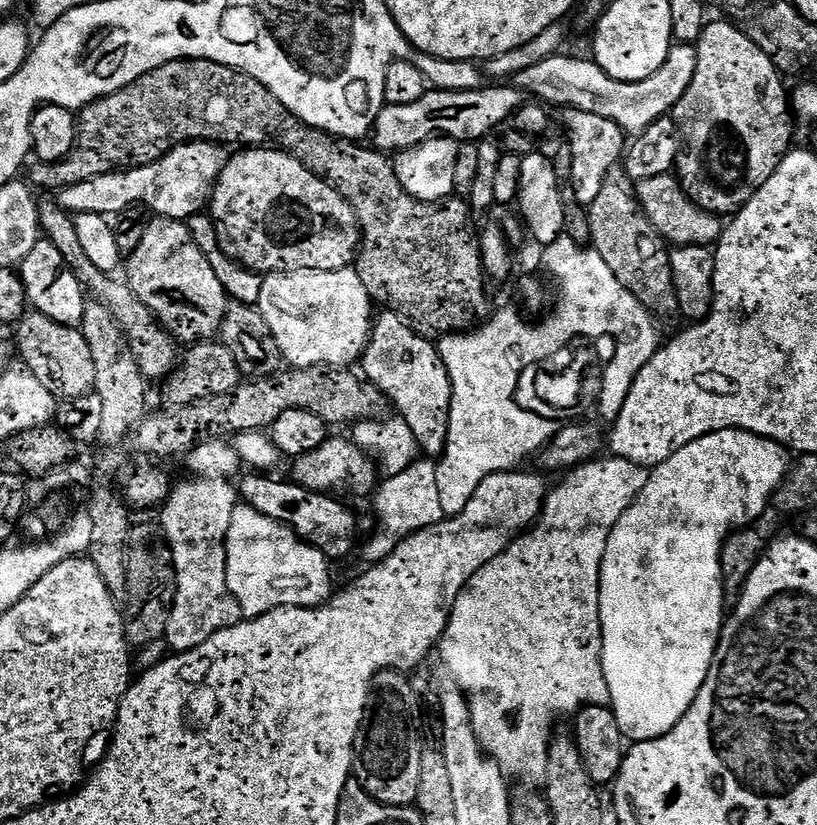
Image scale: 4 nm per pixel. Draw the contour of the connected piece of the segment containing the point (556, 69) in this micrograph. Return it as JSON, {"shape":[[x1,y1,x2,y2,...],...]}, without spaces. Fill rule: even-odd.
{"shape":[[673,43,666,62,650,78,625,84,622,80,610,78,606,70,597,66,595,59,579,60,576,56,564,55,551,56,546,62,538,62,517,72,515,87,553,109,577,108,579,112,598,114,598,118,610,118,610,122,618,125,625,134,645,132,654,121,669,115,682,94,686,94,686,86,690,86,694,78,694,66,698,66,693,45]]}

